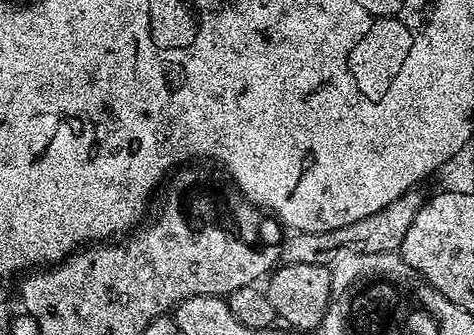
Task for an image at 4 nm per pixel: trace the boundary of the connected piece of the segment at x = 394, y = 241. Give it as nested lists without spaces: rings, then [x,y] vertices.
[[[411,190],[405,192],[396,202],[388,202],[384,210],[376,210],[376,214],[368,214],[368,218],[360,218],[352,226],[340,226],[336,230],[327,232],[294,232],[287,235],[282,241],[282,255],[280,257],[282,264],[295,264],[296,266],[324,266],[330,268],[338,263],[343,256],[359,256],[360,254],[388,254],[389,252],[398,252],[402,247],[405,236],[409,228],[412,227],[412,221],[415,220],[416,214],[426,205],[427,197],[421,196],[421,191]]]

